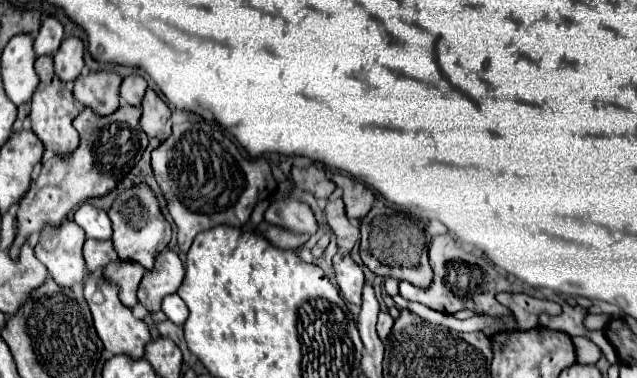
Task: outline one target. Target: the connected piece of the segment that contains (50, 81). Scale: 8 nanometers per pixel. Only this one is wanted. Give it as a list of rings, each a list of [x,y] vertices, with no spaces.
[[[40,56],[36,60],[36,74],[40,76],[40,84],[32,96],[32,110],[30,110],[30,122],[32,122],[32,132],[42,140],[44,148],[52,150],[56,156],[66,158],[68,154],[72,154],[78,144],[78,132],[72,128],[72,120],[78,116],[78,106],[76,100],[72,96],[72,92],[68,90],[68,86],[64,82],[60,82],[60,78],[56,78],[54,74],[54,64],[52,64],[52,56]]]

